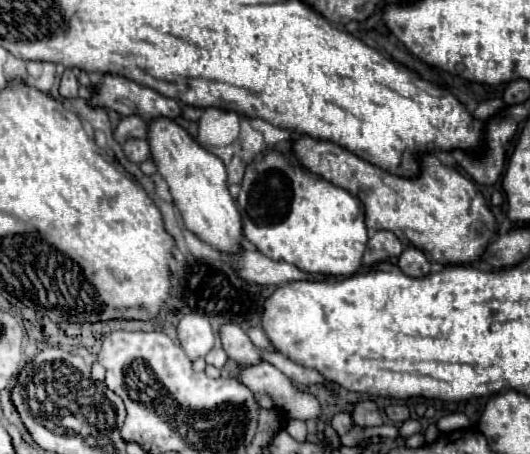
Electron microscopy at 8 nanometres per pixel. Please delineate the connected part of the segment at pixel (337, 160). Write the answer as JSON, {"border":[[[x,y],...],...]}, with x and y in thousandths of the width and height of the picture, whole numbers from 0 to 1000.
{"border":[[[585,300],[555,304],[555,308],[551,308],[551,335],[562,344],[562,352],[566,352],[570,366],[581,366],[581,374],[589,374],[589,383],[604,383],[608,392],[619,392],[619,401],[626,401],[630,410],[642,410],[642,414],[657,419],[664,432],[672,432],[672,436],[687,449],[687,467],[691,467],[691,502],[694,502],[698,511],[709,511],[709,507],[736,507],[736,511],[743,511],[743,515],[755,524],[755,533],[758,533],[762,542],[781,542],[781,546],[792,546],[792,551],[808,555],[808,568],[811,568],[815,577],[830,577],[830,581],[883,581],[883,577],[894,577],[894,573],[906,568],[906,559],[913,555],[917,537],[921,537],[925,524],[936,515],[936,507],[932,507],[932,476],[928,476],[928,467],[921,463],[917,441],[913,441],[913,432],[906,427],[906,419],[902,419],[902,427],[898,427],[898,410],[894,410],[894,401],[891,401],[887,392],[875,392],[860,370],[834,366],[834,357],[830,357],[819,339],[796,339],[796,344],[792,344],[792,383],[789,383],[785,392],[755,392],[755,388],[732,383],[728,374],[717,374],[713,366],[702,366],[702,361],[687,357],[683,348],[675,348],[672,339],[649,330],[645,322],[638,322],[638,317],[630,317],[630,313],[592,308],[592,304],[585,304]]]}

